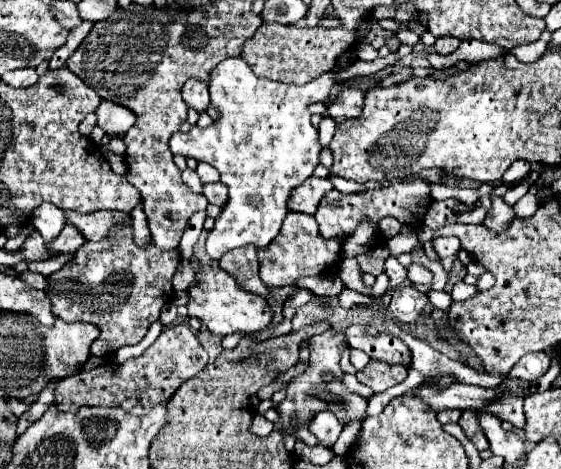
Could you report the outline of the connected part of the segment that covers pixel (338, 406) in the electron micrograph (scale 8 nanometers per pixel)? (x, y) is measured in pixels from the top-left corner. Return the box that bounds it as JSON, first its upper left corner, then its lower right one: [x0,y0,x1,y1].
[277,329,367,445]

